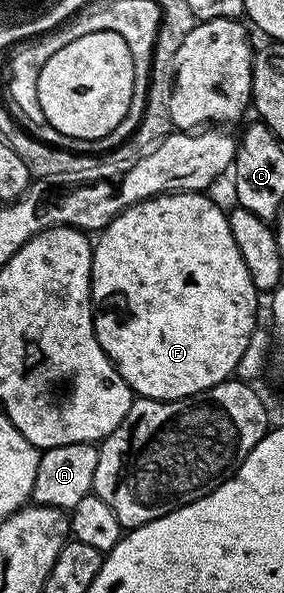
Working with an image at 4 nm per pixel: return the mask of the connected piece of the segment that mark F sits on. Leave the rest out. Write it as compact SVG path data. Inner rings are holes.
M184 190L173 194L157 194L155 198L146 198L135 206L121 210L97 235L93 243L94 259L90 265L90 296L94 309L94 331L98 343L110 357L122 379L129 384L135 395L155 398L161 402L171 402L177 398L190 398L193 394L204 392L216 384L227 381L235 373L240 358L248 347L249 337L256 333L254 317L258 314L260 291L252 284L252 276L232 240L232 228L227 211L221 210L206 192Z

